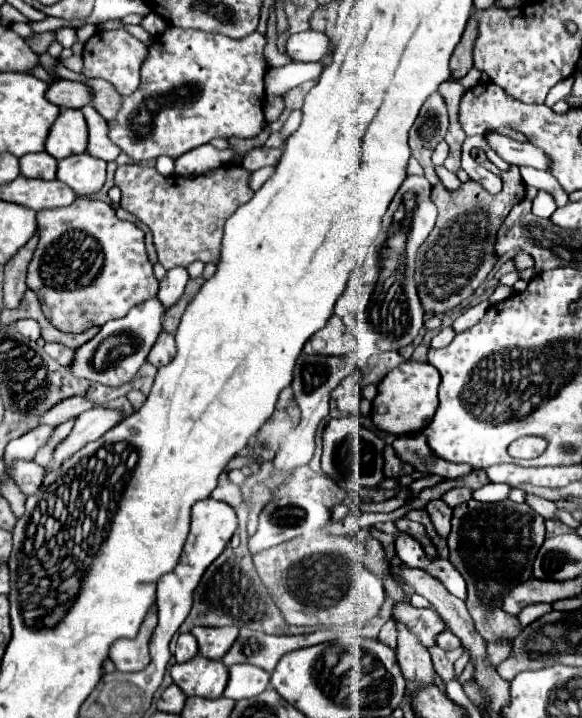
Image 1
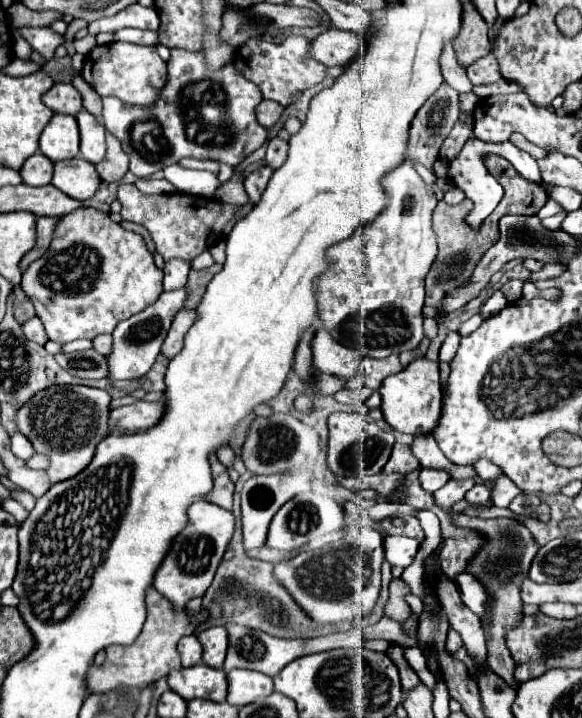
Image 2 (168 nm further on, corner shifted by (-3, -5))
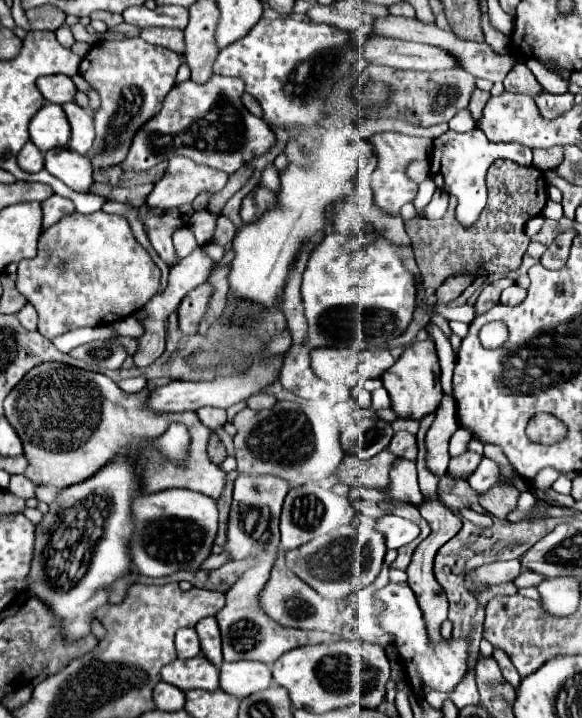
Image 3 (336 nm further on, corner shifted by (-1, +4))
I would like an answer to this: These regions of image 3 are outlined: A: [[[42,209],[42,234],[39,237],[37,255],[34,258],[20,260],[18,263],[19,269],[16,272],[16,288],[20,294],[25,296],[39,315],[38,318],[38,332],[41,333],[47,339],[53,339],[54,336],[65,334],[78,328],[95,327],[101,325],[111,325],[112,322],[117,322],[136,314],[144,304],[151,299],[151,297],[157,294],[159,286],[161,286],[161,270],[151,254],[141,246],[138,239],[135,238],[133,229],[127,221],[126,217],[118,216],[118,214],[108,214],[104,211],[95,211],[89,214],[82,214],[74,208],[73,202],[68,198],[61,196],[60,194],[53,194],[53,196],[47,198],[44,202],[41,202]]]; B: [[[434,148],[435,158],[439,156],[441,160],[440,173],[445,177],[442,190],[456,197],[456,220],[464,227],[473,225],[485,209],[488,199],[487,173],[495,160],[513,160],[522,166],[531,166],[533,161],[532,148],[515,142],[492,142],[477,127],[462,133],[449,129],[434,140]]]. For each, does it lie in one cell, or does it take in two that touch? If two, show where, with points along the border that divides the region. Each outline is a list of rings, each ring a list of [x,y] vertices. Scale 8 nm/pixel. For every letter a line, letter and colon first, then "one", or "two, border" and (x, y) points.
A: two, border (76, 209), (59, 219), (42, 230)
B: one

